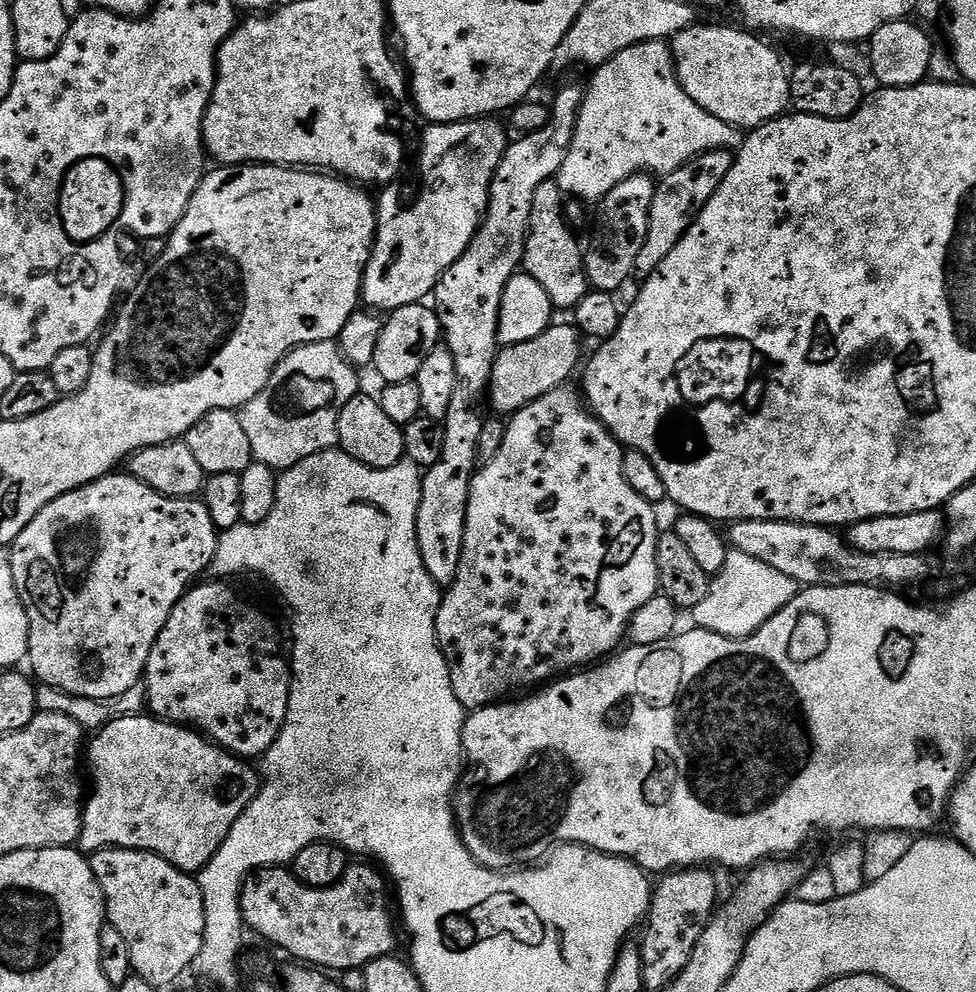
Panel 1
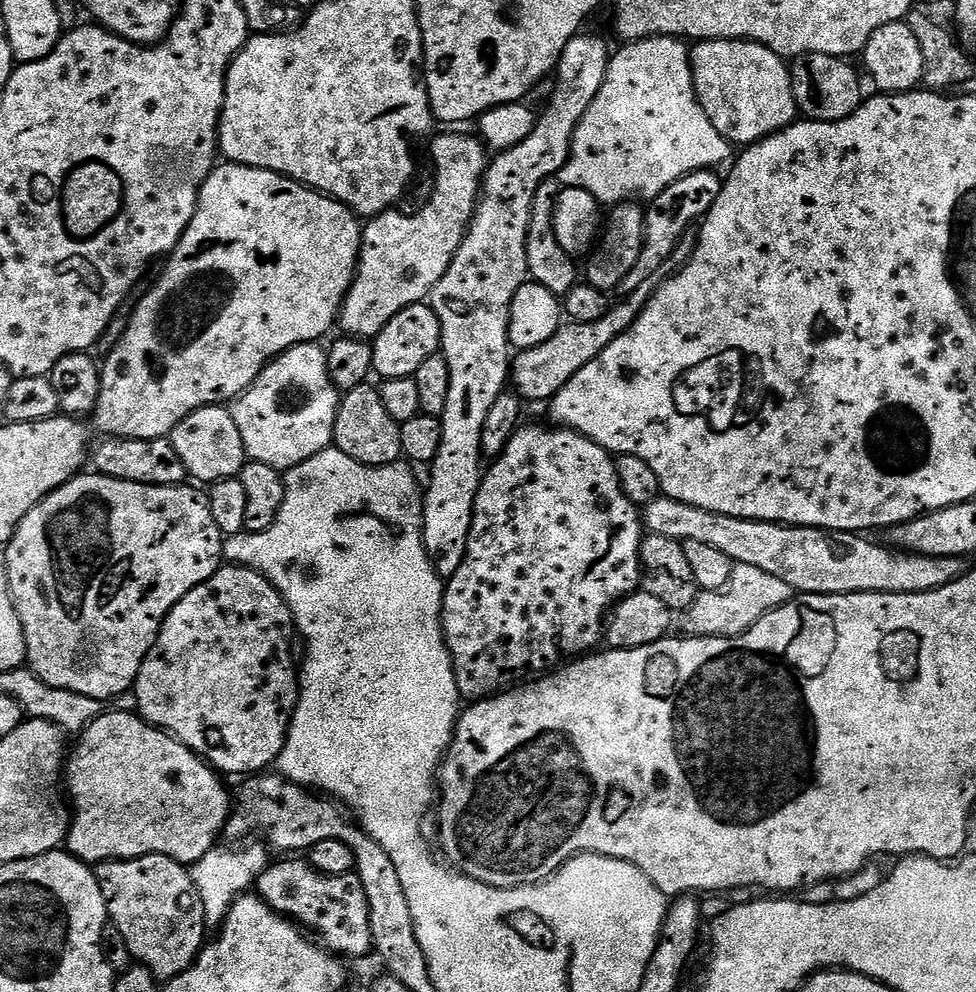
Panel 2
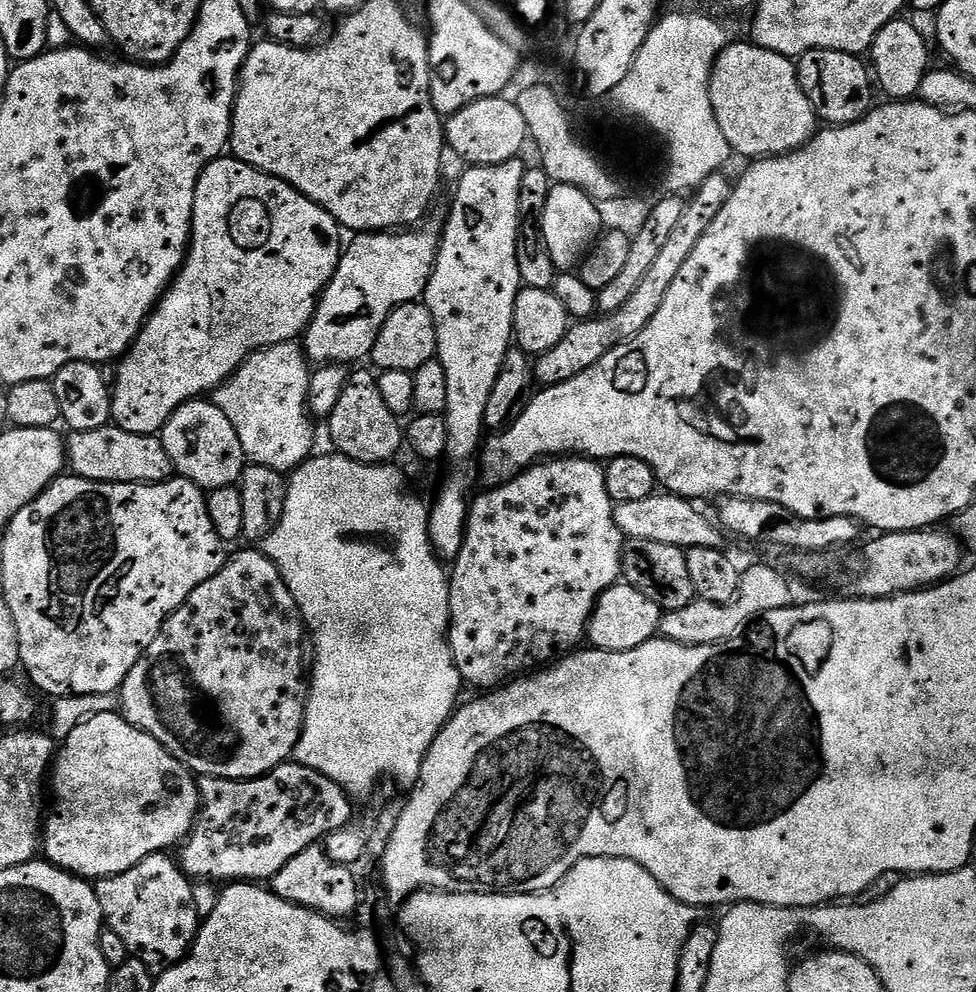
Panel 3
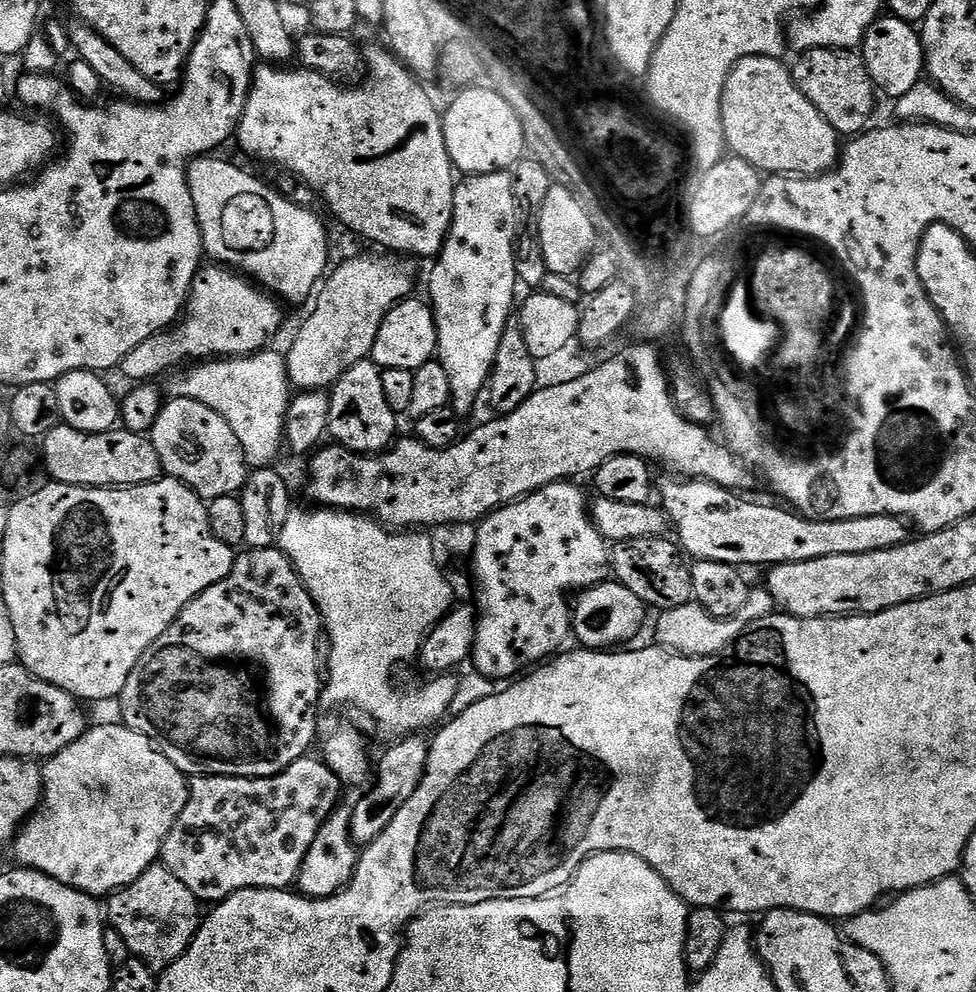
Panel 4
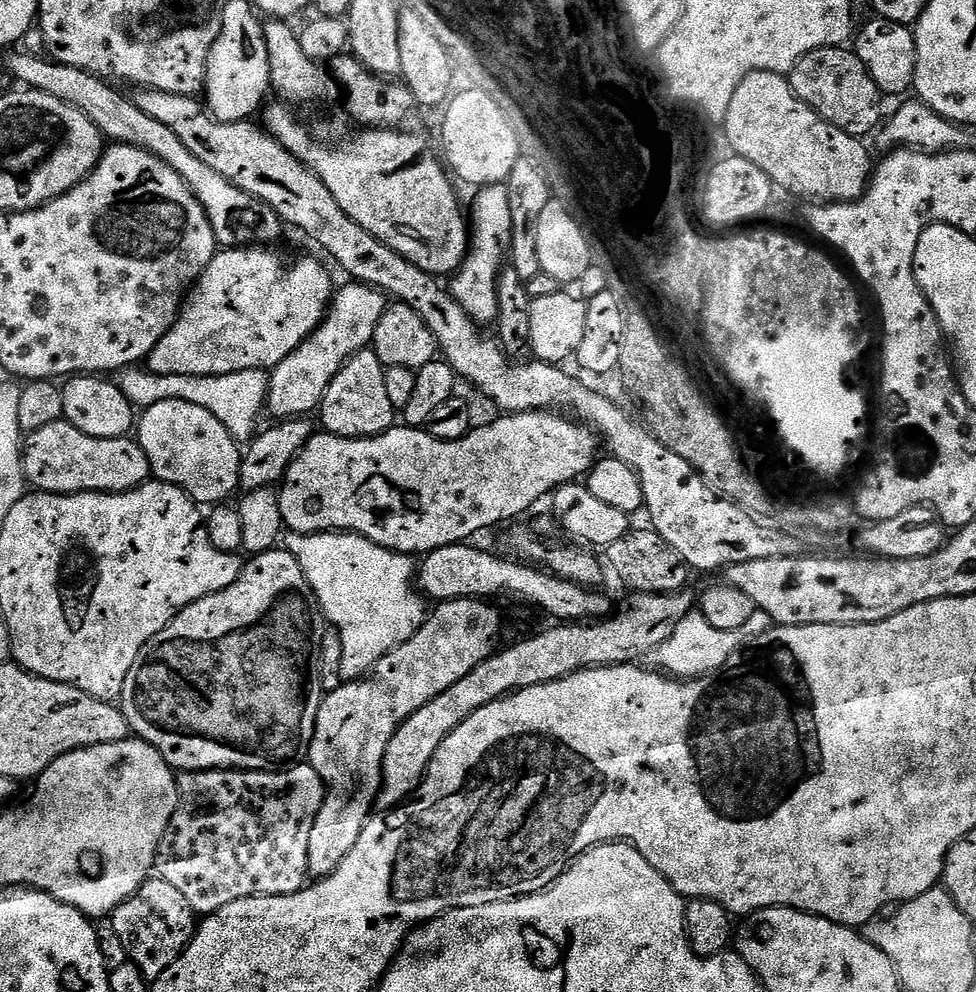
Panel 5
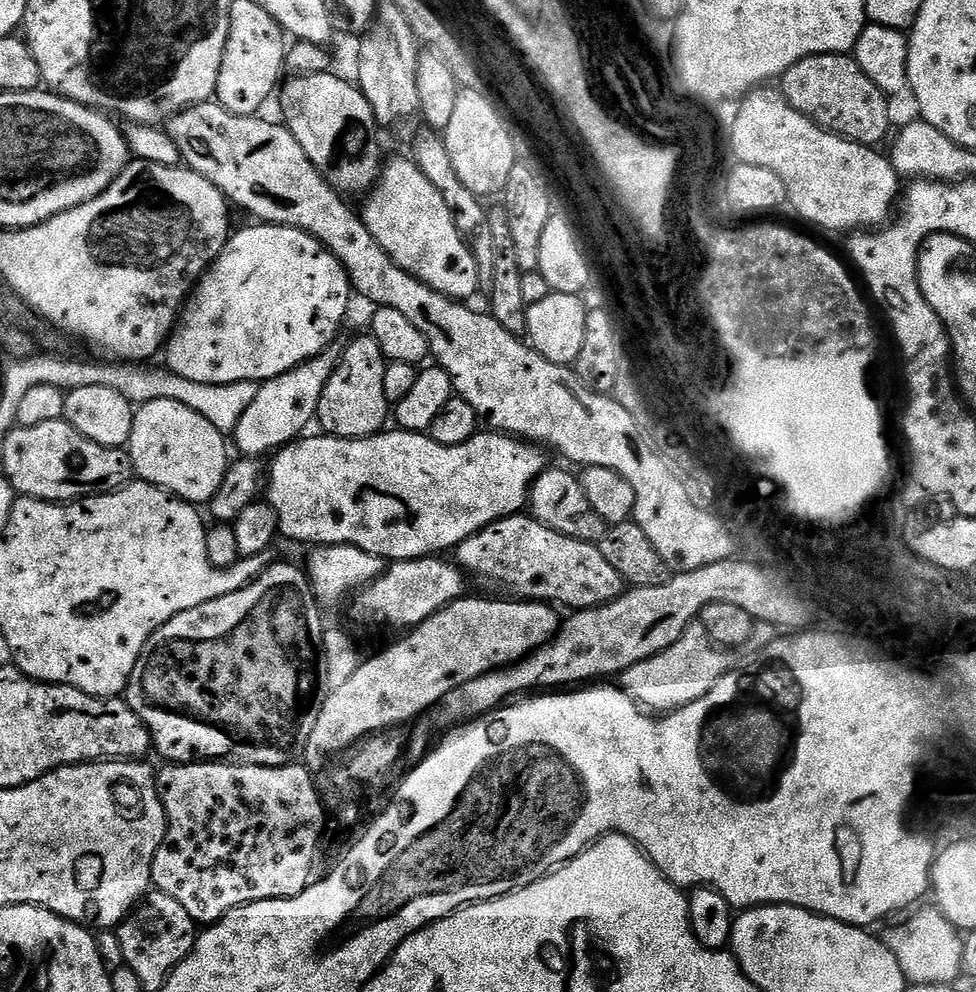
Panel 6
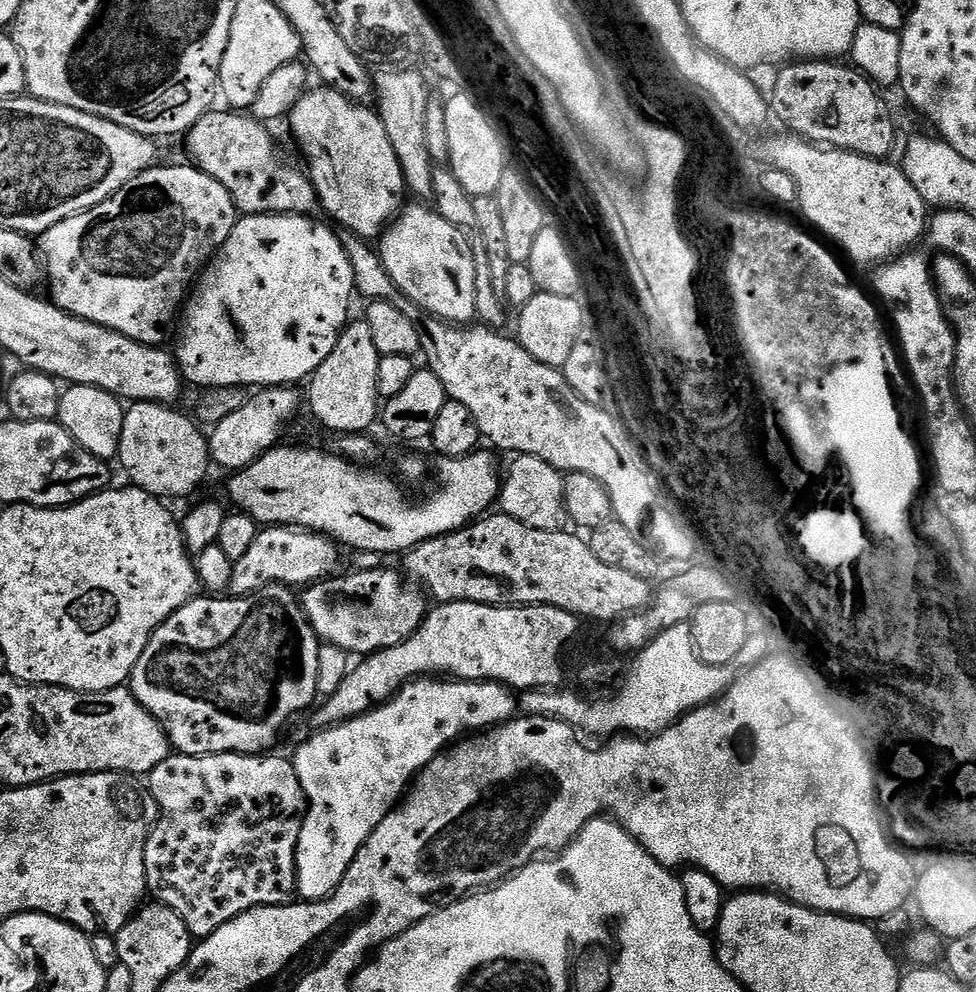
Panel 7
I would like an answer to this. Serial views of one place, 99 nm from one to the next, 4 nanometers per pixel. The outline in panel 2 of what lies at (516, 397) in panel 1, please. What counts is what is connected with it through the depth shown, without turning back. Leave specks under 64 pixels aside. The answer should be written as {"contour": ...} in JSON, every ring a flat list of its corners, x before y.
{"contour":[[659,275,646,278,646,282,638,286,638,290,634,290,629,296,619,301,621,304,613,303,608,313,598,318,598,322,561,323,559,330,549,340,542,342,542,346,517,351,510,360,510,384,516,395,528,402,551,401,552,397,558,394,558,390,562,390,562,386,566,386,566,382,570,382,570,378,574,378,574,374,582,370,582,366,594,362,594,358,598,358,598,354,602,354,602,350,606,350,606,346,610,346,614,338,618,338,623,332,630,330,630,326,634,326,634,322,640,317,642,310,650,302,650,298,661,283]]}

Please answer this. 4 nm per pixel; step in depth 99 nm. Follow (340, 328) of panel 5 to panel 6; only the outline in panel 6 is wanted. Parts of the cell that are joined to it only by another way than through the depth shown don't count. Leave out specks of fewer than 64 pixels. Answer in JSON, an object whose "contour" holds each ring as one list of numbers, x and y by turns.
{"contour":[[321,354,312,360,305,361,304,364,299,364,297,368,278,378,263,381,256,389,254,402,250,402,250,406,246,406,246,414,242,414,242,418,238,418,234,433,235,451,237,448,240,451,237,453,243,454,245,457,260,458,263,457,263,452,275,453,285,444,291,444,293,440,297,439,305,431,303,428,311,420,313,423,317,419,318,402,333,367,333,357]]}

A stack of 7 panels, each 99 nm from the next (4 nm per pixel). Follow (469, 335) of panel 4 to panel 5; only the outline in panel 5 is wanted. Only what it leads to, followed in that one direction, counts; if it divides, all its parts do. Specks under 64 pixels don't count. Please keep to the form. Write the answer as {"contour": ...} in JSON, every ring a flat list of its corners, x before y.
{"contour":[[503,183,481,187,472,200,470,212,470,243,464,263,451,273,450,293,464,313,481,326,491,325,498,314,498,294,496,283,506,264,506,257,512,243,512,223,510,222,510,198]]}

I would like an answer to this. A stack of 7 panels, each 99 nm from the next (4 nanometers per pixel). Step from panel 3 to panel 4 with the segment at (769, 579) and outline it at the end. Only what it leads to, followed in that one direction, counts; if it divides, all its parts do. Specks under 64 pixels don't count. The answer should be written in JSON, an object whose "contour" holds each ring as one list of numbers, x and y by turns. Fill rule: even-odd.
{"contour":[[766,590,753,591,748,597,746,606,742,606,738,619,715,620,701,604,695,602,686,606,665,608,660,616,659,647,680,653,682,656,712,656,716,652,728,647,737,638,744,635,745,626,755,625,756,621,773,615,777,607,775,598],[742,622,744,625,740,625]]}

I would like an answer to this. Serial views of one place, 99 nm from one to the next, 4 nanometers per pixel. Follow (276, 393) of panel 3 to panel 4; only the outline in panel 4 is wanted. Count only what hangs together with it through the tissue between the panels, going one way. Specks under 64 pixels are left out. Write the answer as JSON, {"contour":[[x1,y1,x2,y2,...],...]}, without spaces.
{"contour":[[261,350,250,356,200,362,187,370,177,371,177,376,168,384,167,395,171,399,202,402,202,406,210,406,214,414,230,422,230,430,234,430,252,470,277,463,275,460,280,456,280,448,282,452,285,447,284,419,294,395,294,389,288,382,287,359,272,351]]}

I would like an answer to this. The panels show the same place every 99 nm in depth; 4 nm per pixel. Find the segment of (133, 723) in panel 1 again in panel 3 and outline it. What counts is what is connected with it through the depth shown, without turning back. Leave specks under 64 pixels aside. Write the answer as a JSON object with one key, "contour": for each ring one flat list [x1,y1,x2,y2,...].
{"contour":[[104,712,97,716,91,716,72,730,59,745,54,756,54,767,50,772,50,788,56,791,56,809,51,809,50,815,42,824,42,852,48,863,71,872,89,882,105,880,108,876,117,876,142,862,146,857,154,855,155,852,167,853,168,848,175,849,177,845,188,839,188,833,196,825,196,817,200,815,200,785,197,777,178,758,174,758,166,749,158,743,150,734,138,730,123,715,115,712]]}

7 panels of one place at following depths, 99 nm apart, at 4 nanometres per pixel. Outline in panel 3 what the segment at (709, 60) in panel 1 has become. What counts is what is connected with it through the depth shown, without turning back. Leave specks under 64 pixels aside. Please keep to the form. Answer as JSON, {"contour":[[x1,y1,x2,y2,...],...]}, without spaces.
{"contour":[[755,42,747,43,729,43,716,57,710,84,710,104,714,106,714,118,718,118,718,126,722,134,726,134,726,142,735,155,737,152,740,156,752,156,748,158,785,156,787,152,807,144,816,135,816,111,810,106,810,98,806,98,800,79,796,77,796,65,789,57,760,48]]}

